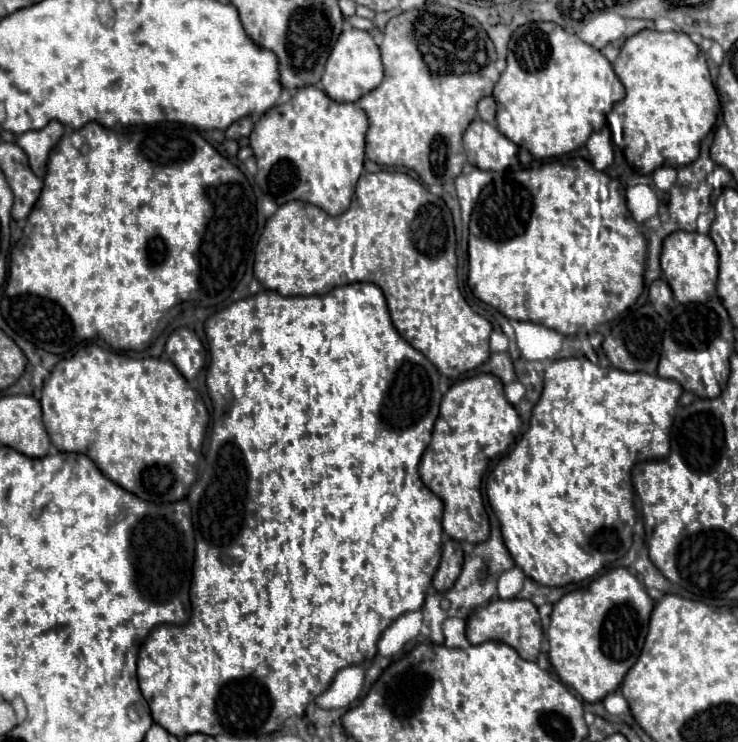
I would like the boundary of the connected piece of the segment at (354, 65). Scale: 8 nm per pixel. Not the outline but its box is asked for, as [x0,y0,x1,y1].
[322,29,384,103]

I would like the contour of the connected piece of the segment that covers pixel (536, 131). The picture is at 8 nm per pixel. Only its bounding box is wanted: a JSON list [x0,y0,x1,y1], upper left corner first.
[492,23,624,159]

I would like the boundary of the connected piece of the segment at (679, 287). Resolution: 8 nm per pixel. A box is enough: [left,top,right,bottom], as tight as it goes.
[662,231,718,303]

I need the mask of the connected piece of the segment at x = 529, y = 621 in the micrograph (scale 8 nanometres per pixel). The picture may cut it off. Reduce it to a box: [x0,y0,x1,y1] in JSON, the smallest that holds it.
[466,599,542,661]

